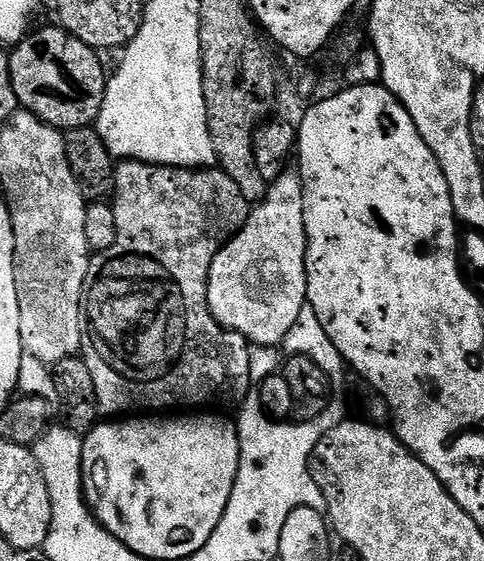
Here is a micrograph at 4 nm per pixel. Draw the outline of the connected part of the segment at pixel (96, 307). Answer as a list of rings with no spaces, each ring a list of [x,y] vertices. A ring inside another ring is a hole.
[[[124,160],[115,167],[112,203],[114,213],[116,214],[116,242],[112,242],[112,246],[108,246],[108,250],[91,255],[88,274],[84,278],[84,290],[82,291],[82,346],[80,356],[81,359],[85,360],[88,370],[92,370],[92,382],[96,382],[96,398],[98,399],[99,413],[106,418],[118,418],[123,414],[162,414],[174,408],[178,408],[174,410],[226,410],[222,408],[235,407],[234,409],[237,409],[239,406],[245,405],[246,396],[252,390],[250,371],[248,370],[252,345],[249,340],[245,340],[243,336],[236,334],[231,328],[224,328],[216,322],[216,318],[208,306],[208,274],[210,273],[210,267],[216,258],[216,254],[244,226],[244,222],[250,216],[252,205],[244,198],[244,194],[240,194],[236,182],[232,182],[232,178],[228,178],[228,174],[219,170],[217,167],[203,168],[201,170],[197,168],[169,168],[168,166],[160,166],[159,164],[145,164],[139,160]]]

